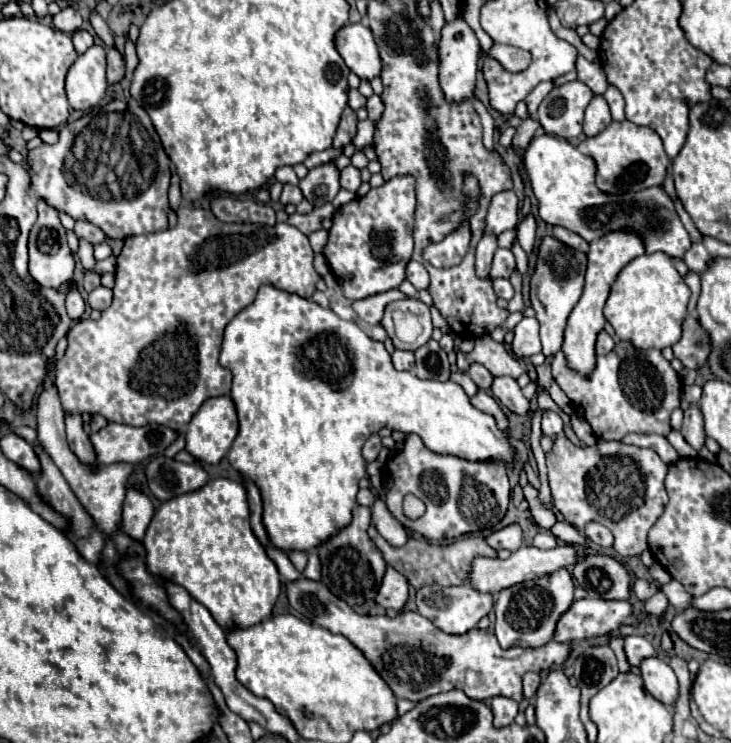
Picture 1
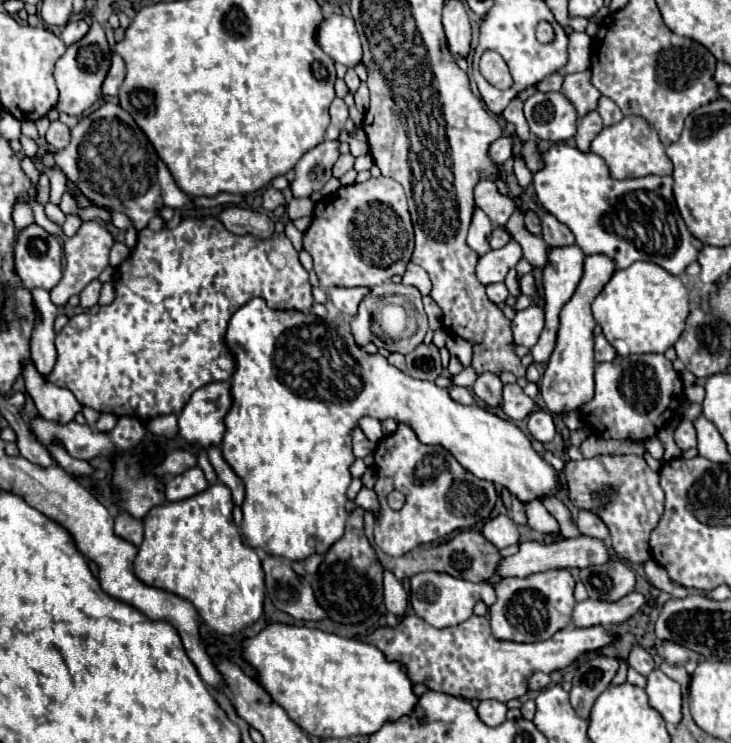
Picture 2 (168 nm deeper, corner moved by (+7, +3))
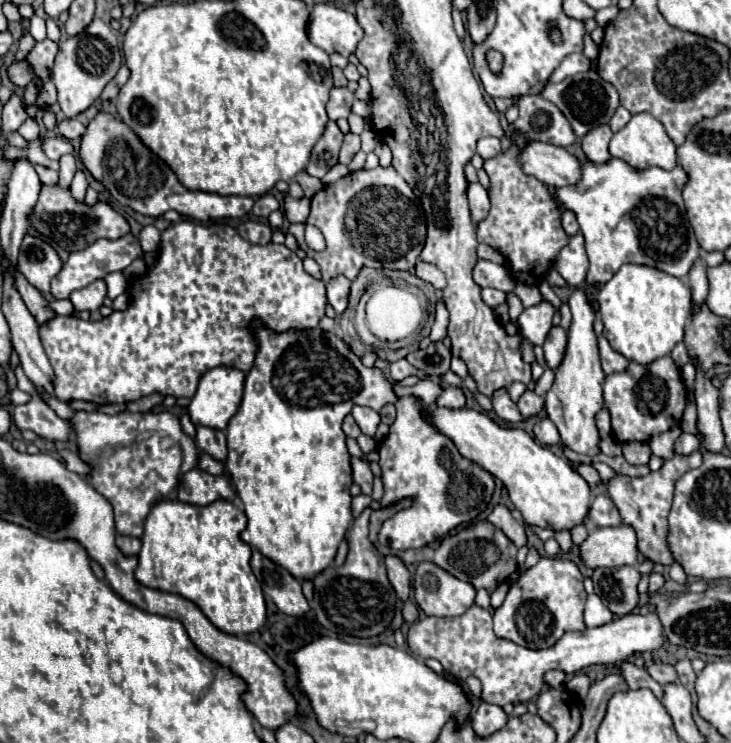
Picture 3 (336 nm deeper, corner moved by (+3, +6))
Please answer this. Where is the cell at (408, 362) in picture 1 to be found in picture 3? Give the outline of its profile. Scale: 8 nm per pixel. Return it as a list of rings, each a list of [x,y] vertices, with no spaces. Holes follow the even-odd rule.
[[[400,359],[396,363],[390,363],[390,377],[394,381],[402,381],[402,379],[406,379],[410,375],[416,375],[416,367],[410,365],[406,359]]]

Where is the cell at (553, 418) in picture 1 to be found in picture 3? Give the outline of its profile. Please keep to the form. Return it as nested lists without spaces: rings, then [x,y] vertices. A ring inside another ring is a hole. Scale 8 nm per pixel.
[[[544,417],[544,419],[540,419],[540,421],[536,423],[534,435],[536,435],[536,439],[538,439],[542,445],[558,445],[558,443],[560,443],[558,429],[556,429],[556,425],[554,425],[548,417]]]

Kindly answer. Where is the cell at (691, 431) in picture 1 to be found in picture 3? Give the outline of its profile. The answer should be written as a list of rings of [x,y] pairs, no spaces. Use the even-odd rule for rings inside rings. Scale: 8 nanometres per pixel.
[[[682,433],[674,443],[674,453],[676,455],[690,455],[698,449],[700,449],[700,441],[694,435],[688,435],[688,433]]]

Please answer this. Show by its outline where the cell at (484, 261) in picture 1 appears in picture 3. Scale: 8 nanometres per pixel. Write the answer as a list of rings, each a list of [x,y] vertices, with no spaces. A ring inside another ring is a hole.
[[[468,183],[468,201],[470,201],[472,221],[480,223],[490,211],[490,199],[486,189],[480,183]]]

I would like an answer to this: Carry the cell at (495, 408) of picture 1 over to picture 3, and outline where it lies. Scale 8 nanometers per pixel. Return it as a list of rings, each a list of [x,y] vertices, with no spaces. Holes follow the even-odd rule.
[[[444,387],[436,399],[438,407],[448,407],[448,409],[462,409],[464,403],[466,403],[466,397],[460,387]]]

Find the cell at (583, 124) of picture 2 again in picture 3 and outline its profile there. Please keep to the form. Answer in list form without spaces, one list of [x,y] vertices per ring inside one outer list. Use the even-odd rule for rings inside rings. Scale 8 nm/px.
[[[600,125],[592,129],[584,139],[582,139],[582,151],[592,163],[602,165],[604,161],[610,161],[612,155],[608,151],[608,141],[612,139],[612,131],[608,125]]]

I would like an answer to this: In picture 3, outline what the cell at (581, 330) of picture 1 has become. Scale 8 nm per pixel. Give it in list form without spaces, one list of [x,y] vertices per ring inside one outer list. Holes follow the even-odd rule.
[[[586,287],[574,289],[570,301],[572,309],[572,325],[568,331],[568,347],[562,365],[554,371],[556,379],[552,389],[546,395],[546,413],[548,419],[558,427],[562,445],[568,449],[582,453],[582,455],[598,455],[600,453],[600,435],[596,429],[596,413],[604,407],[602,399],[602,385],[604,385],[604,371],[600,367],[600,357],[598,357],[598,345],[596,345],[596,335],[592,329],[594,323],[594,311],[586,299]]]

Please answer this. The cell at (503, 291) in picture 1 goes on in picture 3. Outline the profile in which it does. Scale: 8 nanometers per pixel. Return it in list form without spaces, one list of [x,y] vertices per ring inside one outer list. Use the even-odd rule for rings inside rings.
[[[482,289],[482,299],[488,307],[496,309],[500,303],[506,301],[506,293],[504,291],[498,291],[498,289]]]

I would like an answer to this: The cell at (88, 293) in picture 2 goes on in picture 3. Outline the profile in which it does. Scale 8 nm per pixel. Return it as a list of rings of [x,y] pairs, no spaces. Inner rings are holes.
[[[98,279],[92,285],[74,291],[70,295],[70,301],[76,311],[96,311],[102,307],[104,297],[106,297],[106,283],[102,279]]]

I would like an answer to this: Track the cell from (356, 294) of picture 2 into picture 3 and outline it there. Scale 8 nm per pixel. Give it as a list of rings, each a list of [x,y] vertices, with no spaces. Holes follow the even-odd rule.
[[[342,275],[326,283],[326,301],[334,307],[338,315],[342,315],[344,309],[348,307],[348,293],[350,293],[350,281]]]

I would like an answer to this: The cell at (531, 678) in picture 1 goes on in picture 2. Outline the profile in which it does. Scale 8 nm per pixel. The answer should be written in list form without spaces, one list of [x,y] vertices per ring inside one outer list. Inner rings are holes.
[[[534,672],[528,680],[528,690],[534,690],[534,692],[540,692],[544,690],[546,686],[550,684],[550,676],[544,674],[544,672]]]

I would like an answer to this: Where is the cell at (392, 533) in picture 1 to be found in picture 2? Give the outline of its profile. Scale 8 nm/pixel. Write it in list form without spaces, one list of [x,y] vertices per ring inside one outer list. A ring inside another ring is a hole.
[[[362,488],[354,502],[356,502],[356,506],[360,506],[360,508],[364,508],[364,510],[374,512],[374,516],[378,516],[378,514],[380,514],[380,502],[378,502],[378,496],[376,496],[376,492],[374,492],[374,490]]]

